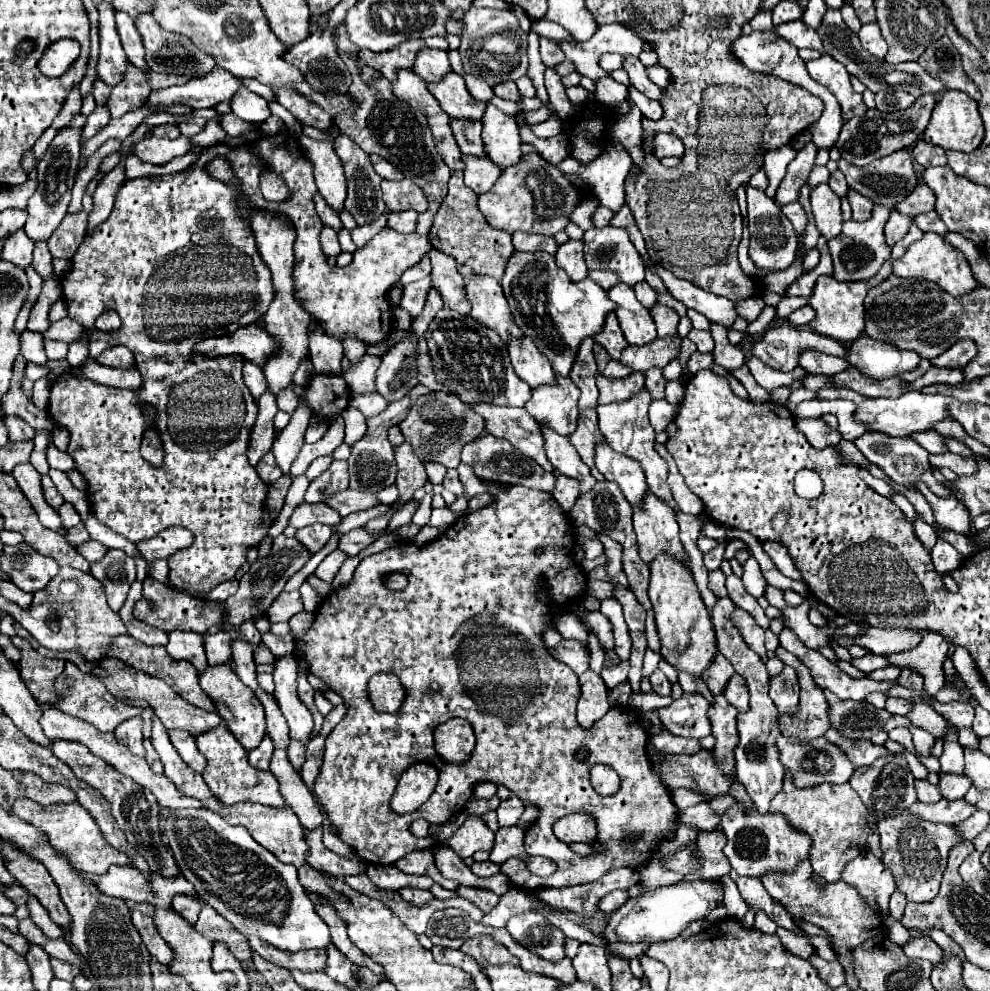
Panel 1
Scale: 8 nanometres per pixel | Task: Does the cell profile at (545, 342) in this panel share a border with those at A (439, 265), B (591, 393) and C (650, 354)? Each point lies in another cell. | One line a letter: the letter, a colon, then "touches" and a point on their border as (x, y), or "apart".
A: apart
B: touches (576, 351)
C: apart

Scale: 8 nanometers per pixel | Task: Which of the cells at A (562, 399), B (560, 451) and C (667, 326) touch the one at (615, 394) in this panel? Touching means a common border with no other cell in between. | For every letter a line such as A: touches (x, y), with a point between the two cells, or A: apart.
A: apart
B: apart
C: apart

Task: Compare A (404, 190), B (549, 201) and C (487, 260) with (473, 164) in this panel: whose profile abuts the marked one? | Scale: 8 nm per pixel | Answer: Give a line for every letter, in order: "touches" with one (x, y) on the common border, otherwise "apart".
A: apart
B: touches (493, 184)
C: touches (467, 185)

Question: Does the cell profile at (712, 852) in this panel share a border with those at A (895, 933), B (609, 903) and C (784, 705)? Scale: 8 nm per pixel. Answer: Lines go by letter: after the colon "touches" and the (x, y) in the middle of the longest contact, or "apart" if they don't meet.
A: apart
B: apart
C: apart

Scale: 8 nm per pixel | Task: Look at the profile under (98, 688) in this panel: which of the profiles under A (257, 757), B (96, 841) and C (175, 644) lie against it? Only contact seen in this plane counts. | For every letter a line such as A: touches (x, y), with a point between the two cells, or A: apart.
A: apart
B: apart
C: apart

